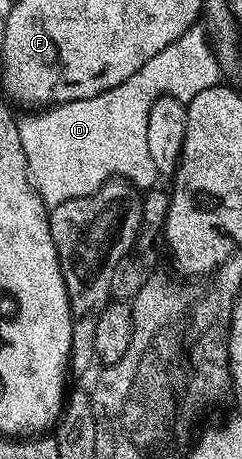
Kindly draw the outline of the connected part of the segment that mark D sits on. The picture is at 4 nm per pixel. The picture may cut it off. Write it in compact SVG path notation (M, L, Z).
M204 24L191 26L175 43L163 47L155 59L147 59L131 79L123 79L119 87L111 87L111 91L103 91L94 97L68 101L62 105L50 105L40 112L29 111L24 118L18 120L19 143L23 143L23 155L27 159L29 180L37 189L46 207L59 203L67 203L67 199L79 199L99 191L103 183L114 179L124 179L141 191L148 191L158 184L159 174L155 162L151 159L151 151L147 151L147 115L151 103L160 97L174 97L188 103L199 95L199 91L207 91L207 87L218 84L222 80L223 66L217 61L217 54L209 40Z

